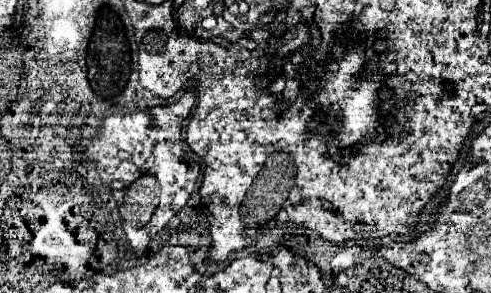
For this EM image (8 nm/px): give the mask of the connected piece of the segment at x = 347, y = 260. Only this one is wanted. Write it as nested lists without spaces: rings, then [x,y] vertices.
[[[360,246],[342,249],[331,260],[331,268],[334,277],[346,268],[356,266],[356,264],[361,264],[366,261],[371,254],[371,250],[366,250]]]

